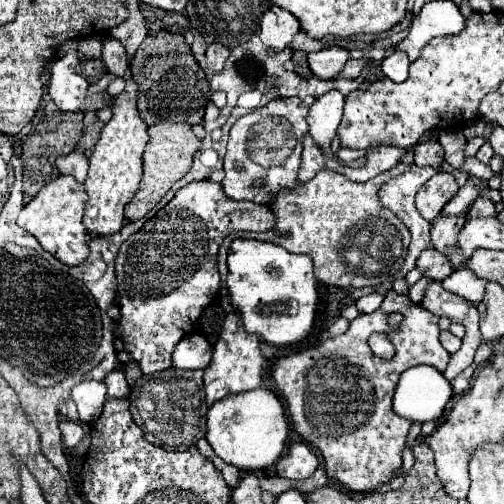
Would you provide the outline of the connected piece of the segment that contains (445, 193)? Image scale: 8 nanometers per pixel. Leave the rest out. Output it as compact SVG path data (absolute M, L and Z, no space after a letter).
M438 172L432 176L416 194L416 208L418 212L428 218L430 222L436 220L442 208L450 202L450 198L458 192L458 184L450 172Z

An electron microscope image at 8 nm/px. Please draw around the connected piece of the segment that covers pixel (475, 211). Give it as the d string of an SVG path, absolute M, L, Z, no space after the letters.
M478 196L476 202L472 204L470 212L468 212L470 218L482 218L482 216L496 216L496 206L490 198L486 196Z

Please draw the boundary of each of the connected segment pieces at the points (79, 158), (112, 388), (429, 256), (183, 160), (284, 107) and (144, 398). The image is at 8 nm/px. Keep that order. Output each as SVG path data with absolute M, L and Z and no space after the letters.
M70 152L66 156L58 156L56 166L60 170L60 174L70 174L74 176L78 182L86 180L86 172L88 172L88 158L84 152Z
M122 370L110 372L104 382L106 382L106 386L108 386L108 396L110 396L110 398L128 398L130 386L128 386Z
M434 248L430 250L424 250L416 262L416 266L424 272L424 276L428 280L444 280L448 278L452 272L454 272L454 266L450 264L450 260L442 254L442 252L436 252Z
M160 122L156 126L150 126L148 134L150 134L150 142L144 150L144 176L138 192L126 204L126 218L130 222L144 218L162 200L162 196L170 190L170 186L190 170L192 158L202 146L202 142L194 136L192 126L184 122Z
M276 98L268 106L242 116L230 130L224 156L224 192L232 200L268 204L280 190L292 190L298 182L300 138L308 132L308 108L300 98Z
M166 368L152 376L142 376L130 394L130 412L148 442L164 450L188 450L206 436L208 404L204 396L204 370Z

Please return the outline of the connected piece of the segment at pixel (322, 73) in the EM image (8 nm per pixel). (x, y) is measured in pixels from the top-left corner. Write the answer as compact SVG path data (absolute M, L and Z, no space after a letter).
M330 46L330 48L308 54L308 64L312 72L322 80L336 78L342 72L346 60L348 60L348 50L340 46Z

